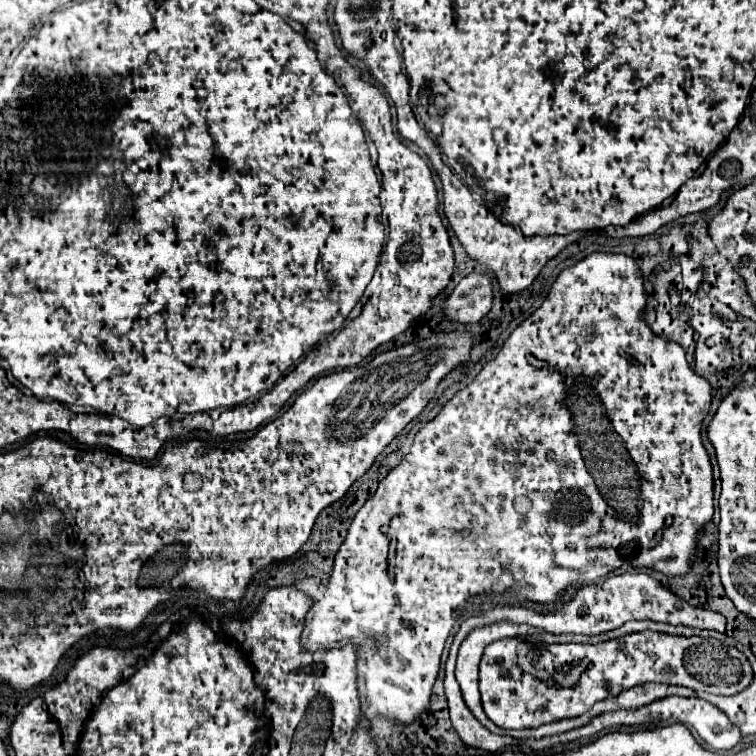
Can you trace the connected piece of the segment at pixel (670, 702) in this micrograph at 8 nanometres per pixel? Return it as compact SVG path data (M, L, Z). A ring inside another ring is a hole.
M667 696L661 698L653 704L649 704L649 720L657 722L657 720L669 720L669 722L679 722L685 726L691 726L697 730L697 734L715 750L731 750L739 740L741 740L741 732L735 724L729 722L729 718L717 710L713 704L701 700L701 698L681 698L681 696Z

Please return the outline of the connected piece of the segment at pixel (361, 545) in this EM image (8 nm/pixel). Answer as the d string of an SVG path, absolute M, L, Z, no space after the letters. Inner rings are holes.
M593 252L581 262L565 268L553 282L541 308L537 308L527 320L523 320L505 340L499 354L481 368L475 380L463 390L459 390L447 404L443 404L439 414L417 432L409 454L405 454L399 466L395 466L383 478L377 492L355 514L347 538L335 556L333 572L329 576L323 600L315 608L309 634L304 639L305 650L311 653L346 644L358 646L357 687L364 716L372 716L375 711L379 716L395 720L399 726L409 726L423 712L429 710L431 686L437 678L441 652L455 624L455 616L461 616L467 600L479 592L487 594L489 590L499 590L511 592L513 596L519 594L519 598L535 604L555 604L565 594L569 584L597 582L605 574L637 572L649 568L669 578L675 578L685 576L691 570L697 556L699 532L707 522L711 522L715 512L713 468L709 462L709 454L701 442L701 422L711 408L711 384L689 368L685 360L685 350L679 344L669 338L657 336L649 328L645 320L645 306L647 290L643 286L643 274L635 258L627 254ZM467 528L471 530L469 536L463 534ZM389 558L393 558L395 568L399 568L399 578L389 578ZM385 612L389 612L389 618L385 618ZM384 637L385 640L393 640L393 644L397 644L397 652L389 652L390 649L385 647Z

